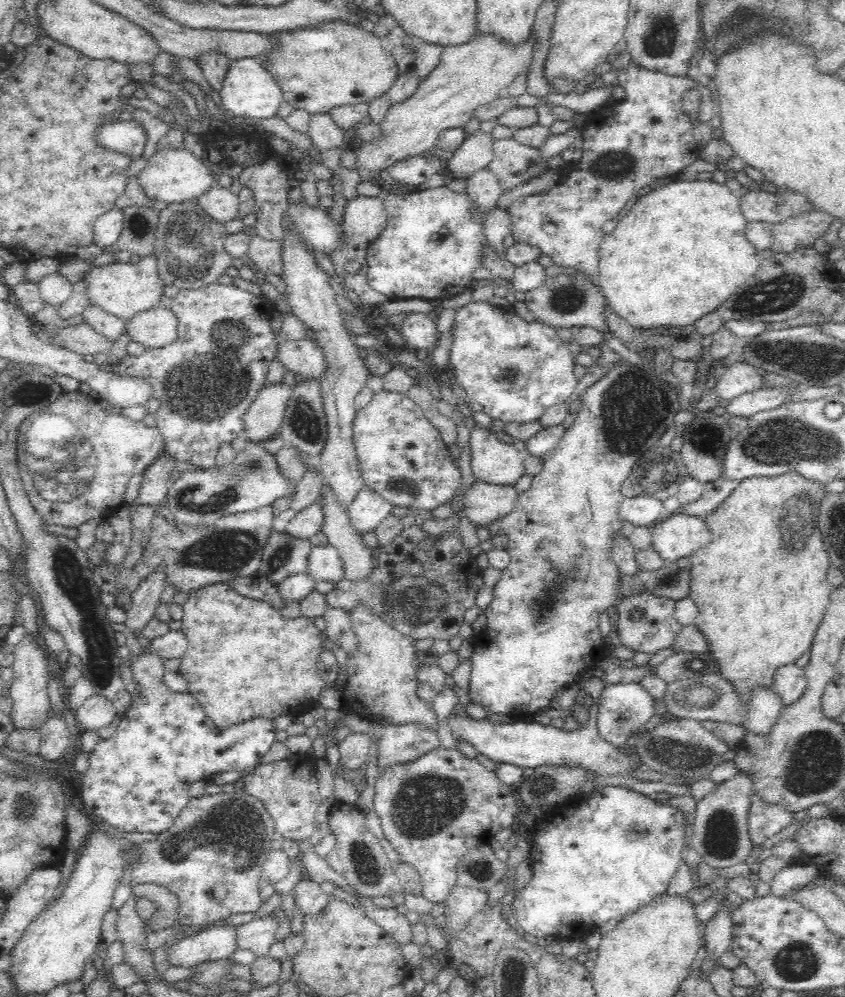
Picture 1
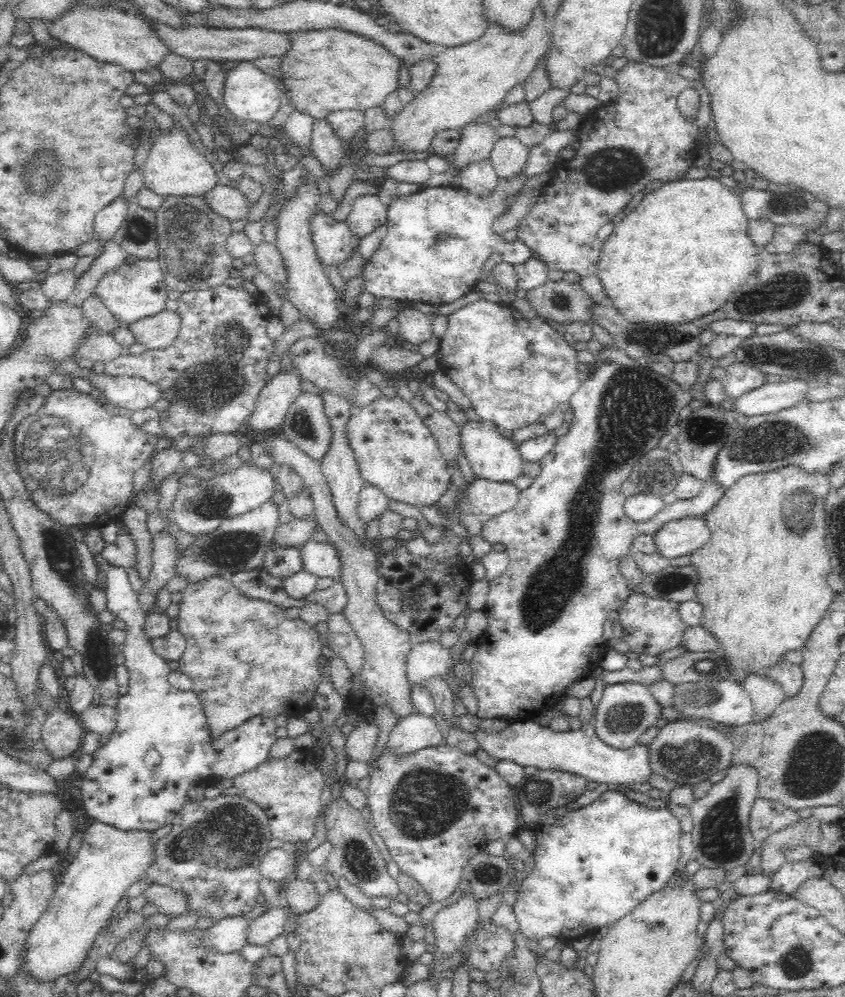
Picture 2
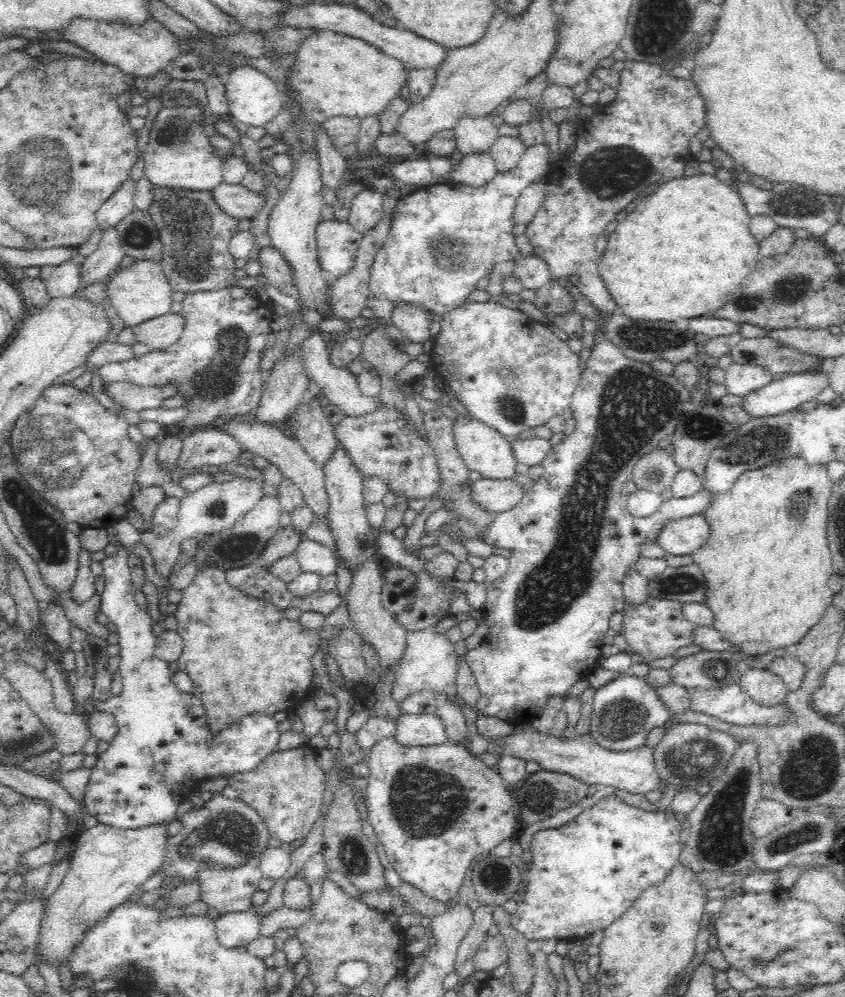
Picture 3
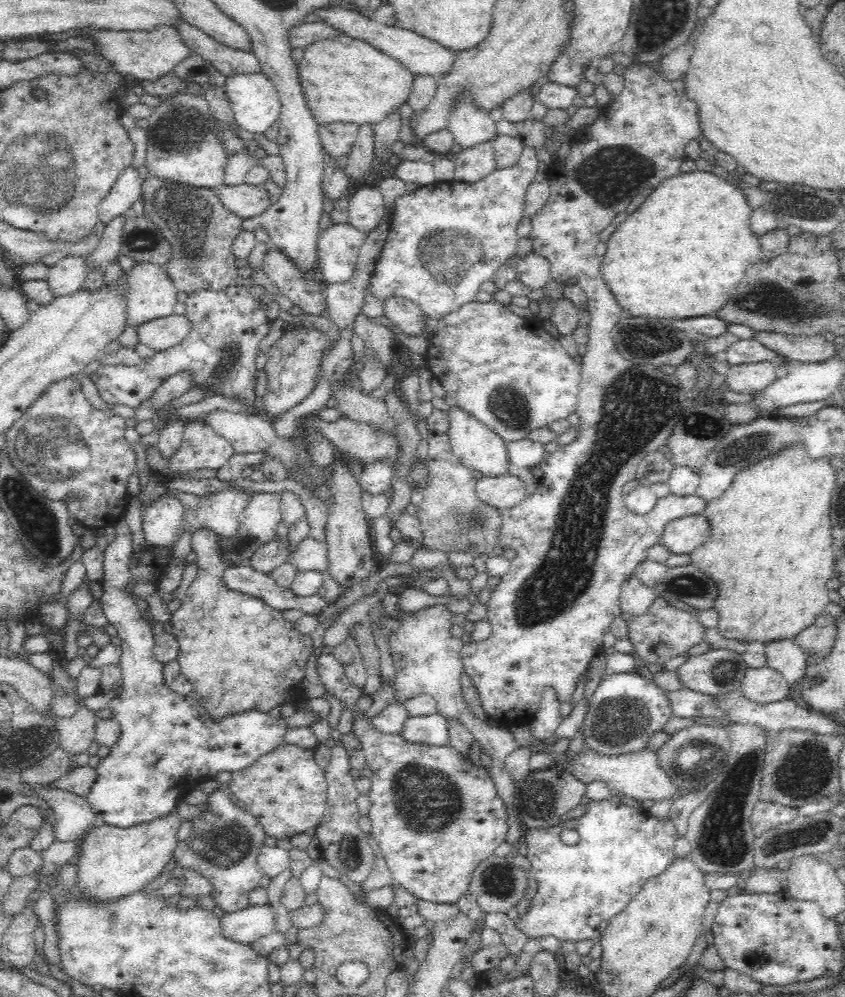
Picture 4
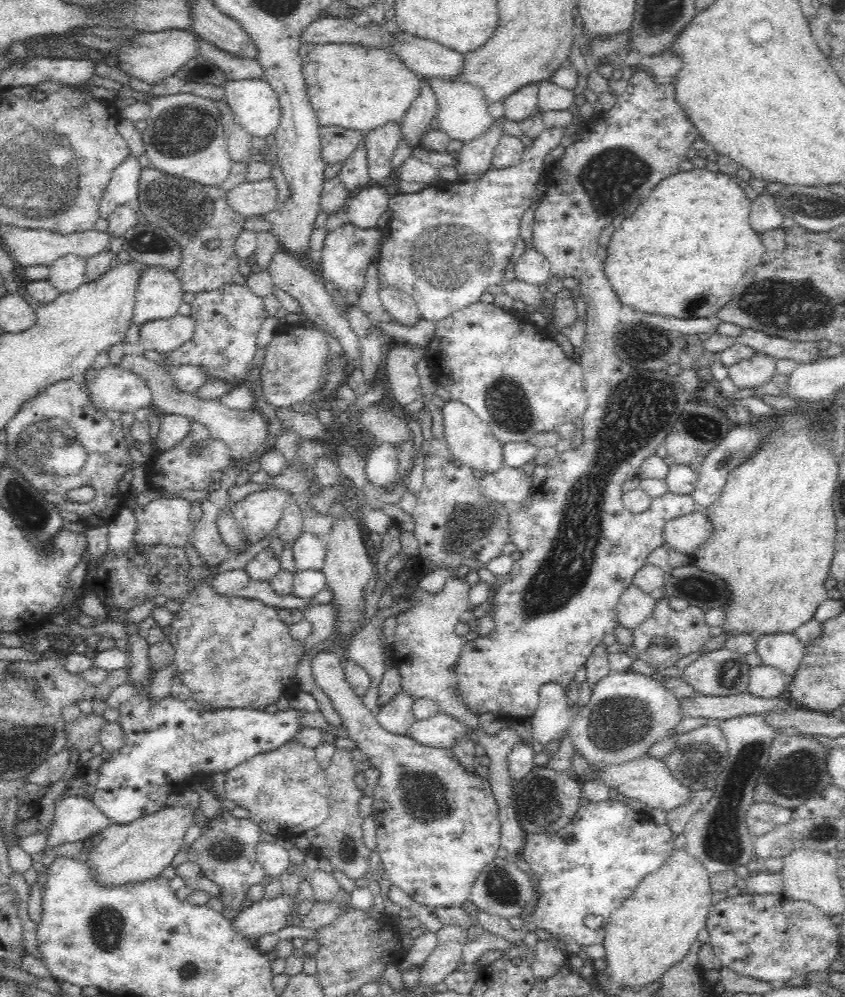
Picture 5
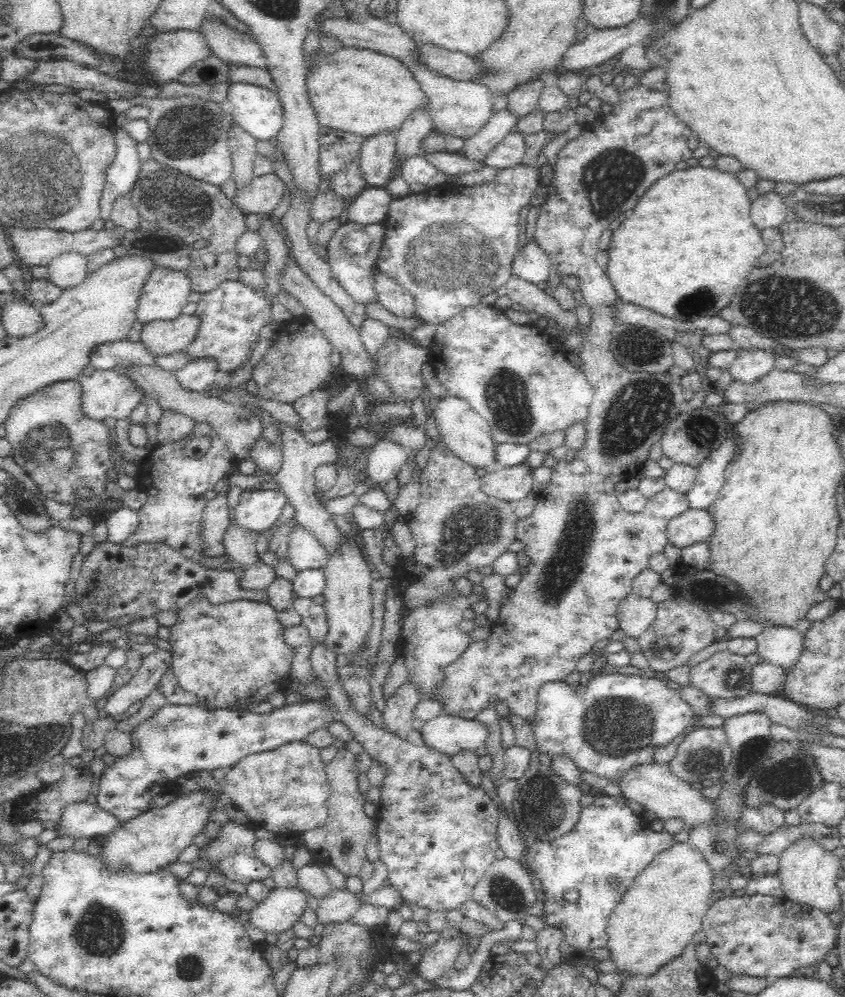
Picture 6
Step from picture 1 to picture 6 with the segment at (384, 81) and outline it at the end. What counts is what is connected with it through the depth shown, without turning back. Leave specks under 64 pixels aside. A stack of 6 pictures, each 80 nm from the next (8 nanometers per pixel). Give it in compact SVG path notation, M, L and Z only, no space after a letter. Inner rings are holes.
M344 47L341 50L336 50L333 54L328 54L327 56L322 55L318 57L314 62L313 66L309 68L307 72L307 93L310 99L310 104L316 113L320 127L328 127L336 130L342 130L344 132L349 132L352 134L357 134L358 136L364 137L365 139L380 133L394 133L403 125L403 122L415 112L416 109L422 109L428 106L428 98L422 91L421 86L416 82L414 75L408 71L408 67L404 63L400 63L398 59L376 53L372 50L358 49L355 47Z

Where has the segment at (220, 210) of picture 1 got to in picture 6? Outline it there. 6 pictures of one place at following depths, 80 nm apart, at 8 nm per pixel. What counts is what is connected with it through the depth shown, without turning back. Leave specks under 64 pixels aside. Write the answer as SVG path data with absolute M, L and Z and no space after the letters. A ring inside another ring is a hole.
M275 173L264 174L238 189L234 202L244 214L270 214L288 191L286 187Z

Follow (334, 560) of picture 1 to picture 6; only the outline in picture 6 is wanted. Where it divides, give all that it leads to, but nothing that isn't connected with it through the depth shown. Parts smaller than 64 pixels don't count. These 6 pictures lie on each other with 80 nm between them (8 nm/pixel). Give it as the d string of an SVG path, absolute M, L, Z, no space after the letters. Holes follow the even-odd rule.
M295 522L288 534L288 560L300 572L306 569L323 569L328 564L329 556L320 541Z

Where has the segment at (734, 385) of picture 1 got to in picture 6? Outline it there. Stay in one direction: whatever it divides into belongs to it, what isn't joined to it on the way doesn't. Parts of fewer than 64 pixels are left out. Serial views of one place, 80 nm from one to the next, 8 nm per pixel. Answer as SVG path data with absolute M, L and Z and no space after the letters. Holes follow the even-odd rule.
M741 350L729 366L733 380L753 384L768 375L774 366L774 356L766 350Z

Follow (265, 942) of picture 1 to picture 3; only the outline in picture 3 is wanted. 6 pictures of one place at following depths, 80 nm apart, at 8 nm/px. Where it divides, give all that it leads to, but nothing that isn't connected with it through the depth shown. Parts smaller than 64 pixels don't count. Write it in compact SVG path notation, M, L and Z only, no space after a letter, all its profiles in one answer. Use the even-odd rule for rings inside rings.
M314 906L301 910L291 910L285 907L276 911L272 910L269 915L264 915L264 918L262 918L260 937L273 936L276 930L298 929L300 926L312 922L313 910Z

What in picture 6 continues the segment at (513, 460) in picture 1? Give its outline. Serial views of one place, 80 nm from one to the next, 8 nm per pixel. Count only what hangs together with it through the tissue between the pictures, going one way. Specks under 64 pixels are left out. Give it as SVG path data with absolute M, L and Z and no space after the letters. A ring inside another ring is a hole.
M447 395L437 403L433 412L438 431L442 436L443 444L455 457L474 468L492 469L495 462L496 443L492 441L488 422L478 415L466 400Z

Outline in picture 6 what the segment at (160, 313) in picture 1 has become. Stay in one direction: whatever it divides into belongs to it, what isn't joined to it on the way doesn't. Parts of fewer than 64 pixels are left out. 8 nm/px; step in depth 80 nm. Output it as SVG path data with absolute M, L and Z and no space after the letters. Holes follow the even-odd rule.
M182 313L171 321L152 321L142 327L140 341L150 354L168 356L187 348L195 340L201 320L194 314Z

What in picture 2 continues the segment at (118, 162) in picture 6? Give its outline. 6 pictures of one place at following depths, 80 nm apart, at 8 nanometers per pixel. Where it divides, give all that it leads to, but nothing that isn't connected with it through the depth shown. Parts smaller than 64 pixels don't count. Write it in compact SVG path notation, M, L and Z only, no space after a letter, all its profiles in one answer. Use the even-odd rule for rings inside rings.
M123 193L96 213L94 228L101 242L113 238L118 227L126 220L127 212L132 206Z

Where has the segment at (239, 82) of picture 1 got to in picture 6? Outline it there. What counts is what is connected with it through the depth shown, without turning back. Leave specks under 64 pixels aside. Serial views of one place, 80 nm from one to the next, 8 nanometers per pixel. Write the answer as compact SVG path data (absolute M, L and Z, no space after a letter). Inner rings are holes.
M232 83L227 92L226 106L233 115L233 122L257 141L275 138L282 128L283 108L277 92L250 83Z

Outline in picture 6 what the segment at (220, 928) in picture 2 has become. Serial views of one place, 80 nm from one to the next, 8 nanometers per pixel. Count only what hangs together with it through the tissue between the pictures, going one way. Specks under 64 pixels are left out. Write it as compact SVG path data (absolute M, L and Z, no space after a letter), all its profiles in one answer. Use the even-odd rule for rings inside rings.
M296 887L279 888L271 890L268 898L250 911L250 922L254 927L266 933L282 933L292 929L307 909L310 909L310 899L322 900L312 897L306 891Z

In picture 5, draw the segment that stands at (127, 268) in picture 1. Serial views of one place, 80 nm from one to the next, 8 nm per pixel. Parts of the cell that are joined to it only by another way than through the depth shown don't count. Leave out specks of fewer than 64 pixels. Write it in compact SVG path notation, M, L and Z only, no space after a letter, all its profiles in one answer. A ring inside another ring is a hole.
M146 266L135 288L133 323L141 325L176 316L185 293L175 271Z

